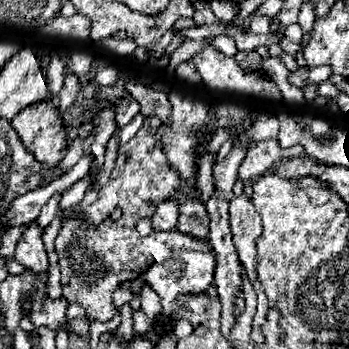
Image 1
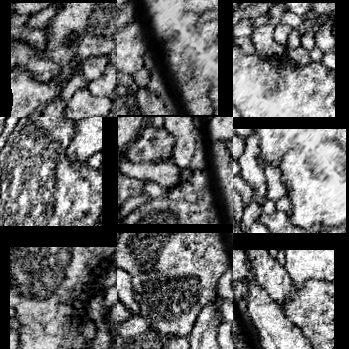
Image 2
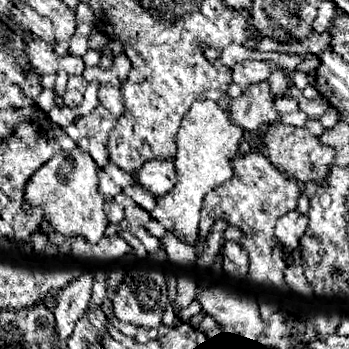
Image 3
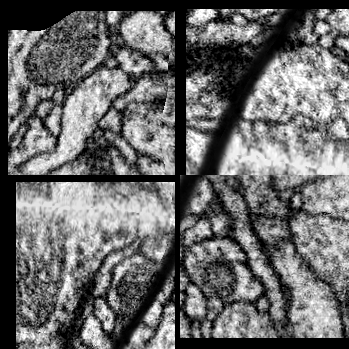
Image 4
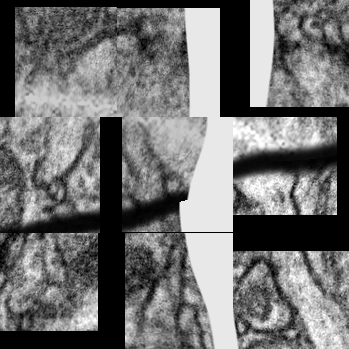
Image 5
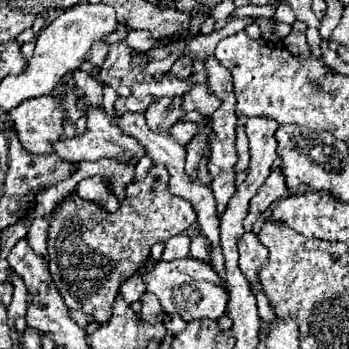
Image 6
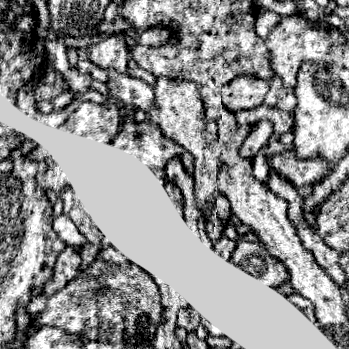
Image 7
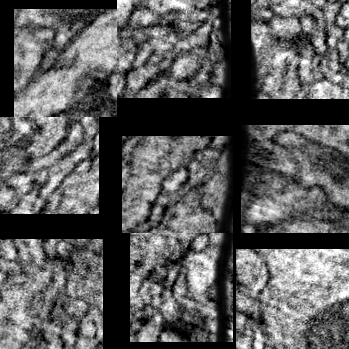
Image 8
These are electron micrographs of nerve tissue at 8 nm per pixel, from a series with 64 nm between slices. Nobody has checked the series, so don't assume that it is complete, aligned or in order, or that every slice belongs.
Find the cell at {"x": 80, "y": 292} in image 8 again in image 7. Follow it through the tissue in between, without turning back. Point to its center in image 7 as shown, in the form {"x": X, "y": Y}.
{"x": 120, "y": 299}

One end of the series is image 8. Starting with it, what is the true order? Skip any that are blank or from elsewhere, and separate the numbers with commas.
8, 1, 6, 4, 2, 5, 7, 3

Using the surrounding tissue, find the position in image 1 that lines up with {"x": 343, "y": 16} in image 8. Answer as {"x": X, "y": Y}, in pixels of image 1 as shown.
{"x": 305, "y": 57}

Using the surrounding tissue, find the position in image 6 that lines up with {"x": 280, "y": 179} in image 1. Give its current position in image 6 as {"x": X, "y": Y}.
{"x": 292, "y": 219}

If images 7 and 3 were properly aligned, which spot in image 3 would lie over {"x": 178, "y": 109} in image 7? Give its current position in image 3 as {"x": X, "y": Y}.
{"x": 208, "y": 145}

